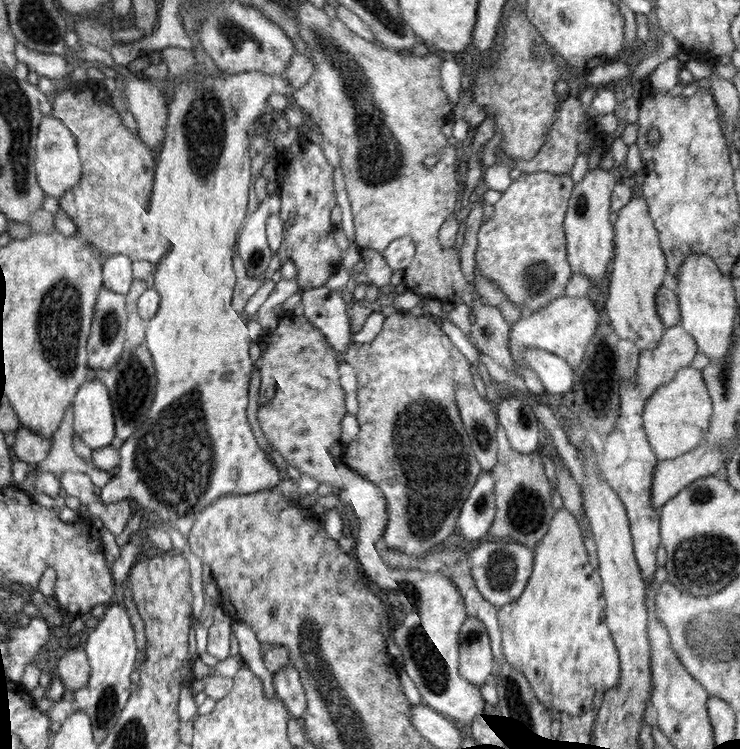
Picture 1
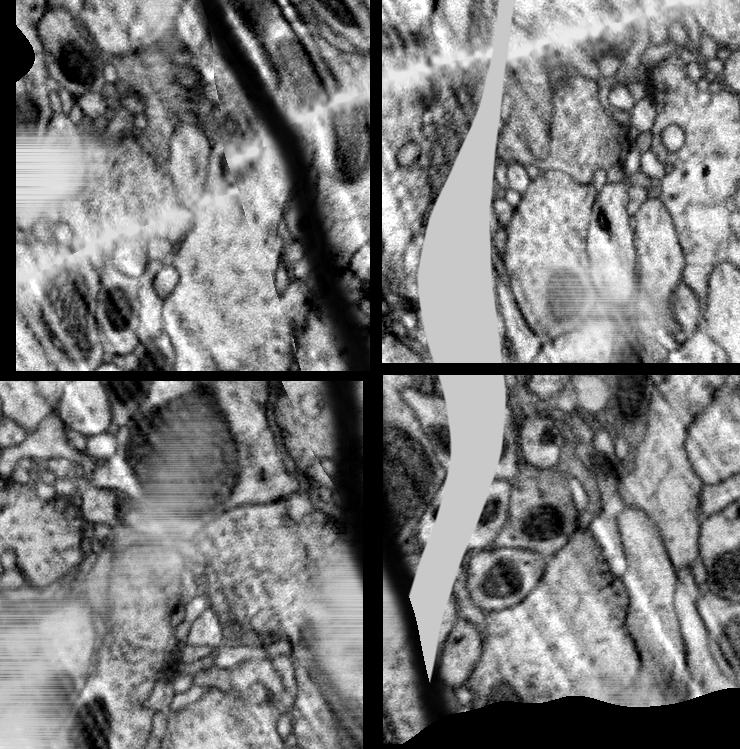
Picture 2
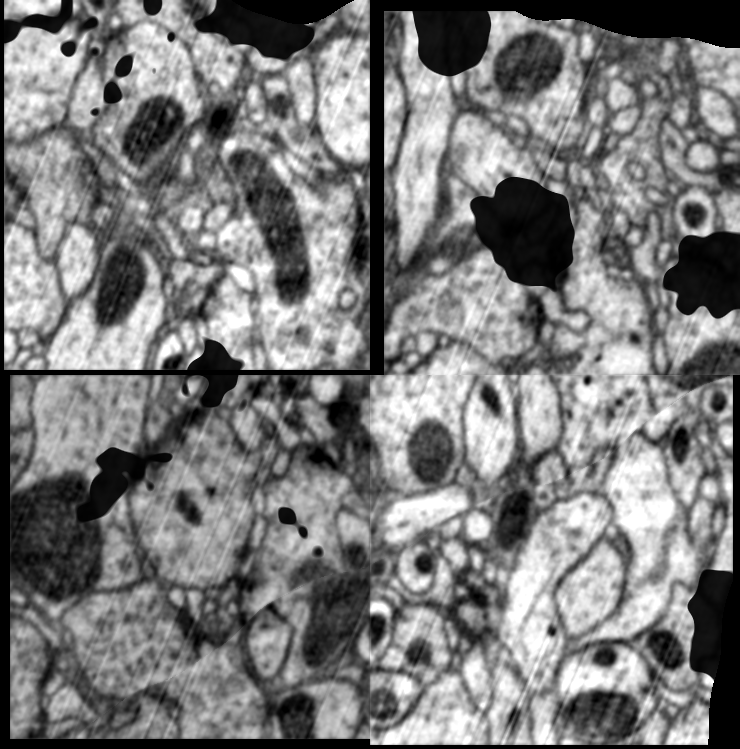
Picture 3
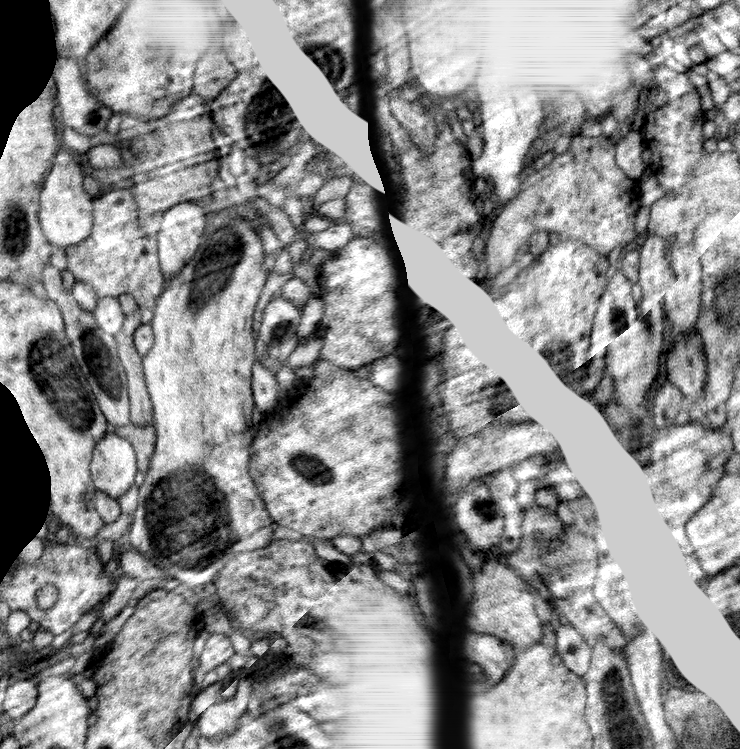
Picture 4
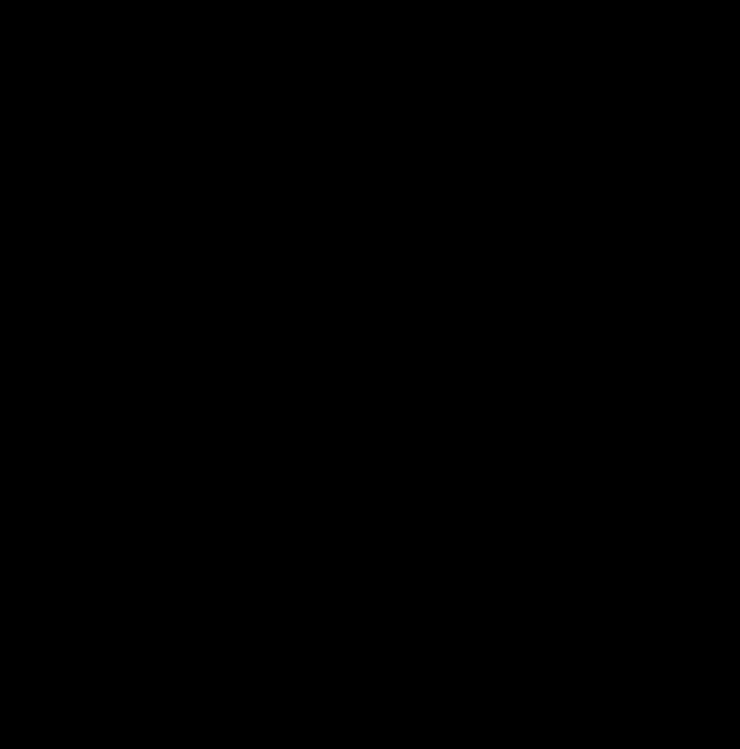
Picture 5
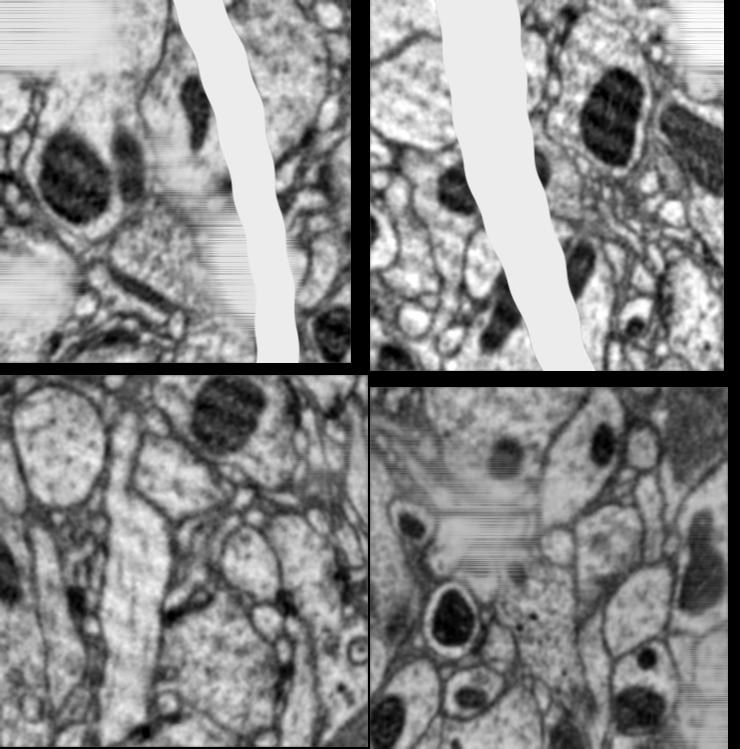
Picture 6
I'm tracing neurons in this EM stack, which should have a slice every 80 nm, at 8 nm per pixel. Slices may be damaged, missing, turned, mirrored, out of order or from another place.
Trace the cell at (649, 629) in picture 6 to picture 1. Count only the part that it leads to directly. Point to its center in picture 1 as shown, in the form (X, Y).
(676, 419)

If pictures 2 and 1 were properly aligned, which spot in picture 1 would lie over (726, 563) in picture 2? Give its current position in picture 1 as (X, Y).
(687, 549)

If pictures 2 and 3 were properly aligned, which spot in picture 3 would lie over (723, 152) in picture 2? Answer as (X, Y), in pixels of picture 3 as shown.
(628, 340)

